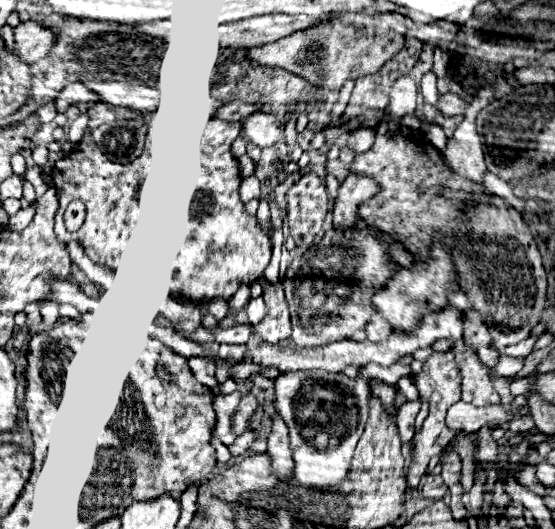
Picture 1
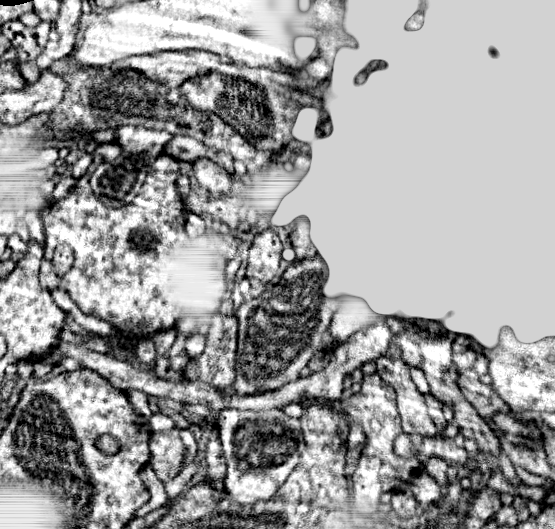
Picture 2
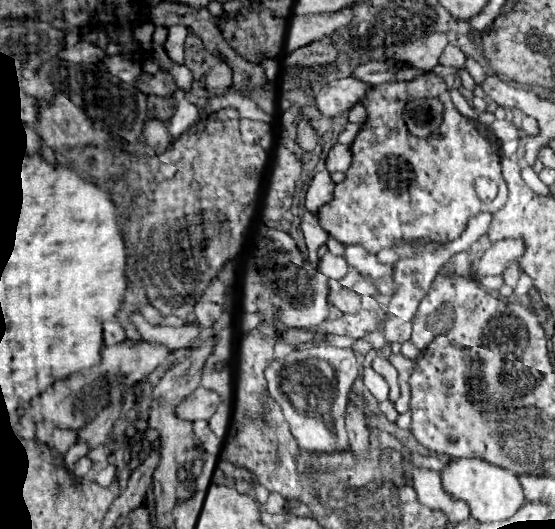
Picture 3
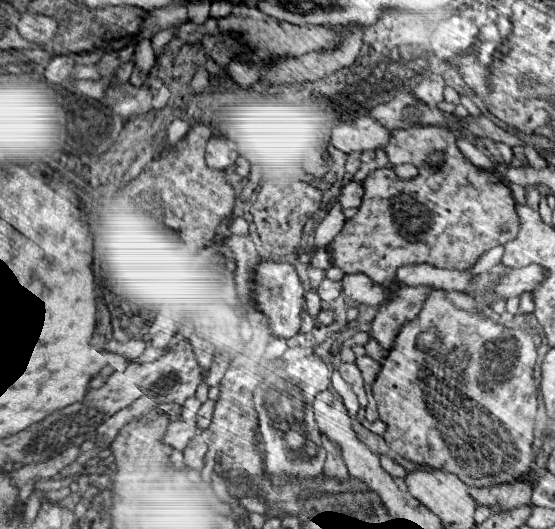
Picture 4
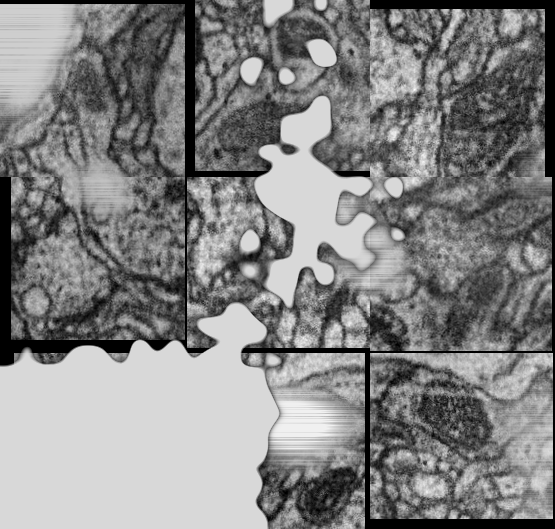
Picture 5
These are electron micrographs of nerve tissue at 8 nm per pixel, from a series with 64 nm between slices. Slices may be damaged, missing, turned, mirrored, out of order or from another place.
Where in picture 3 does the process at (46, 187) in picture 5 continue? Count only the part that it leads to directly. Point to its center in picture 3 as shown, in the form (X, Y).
(549, 159)

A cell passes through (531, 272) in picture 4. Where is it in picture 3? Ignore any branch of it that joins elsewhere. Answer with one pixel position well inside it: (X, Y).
(503, 254)

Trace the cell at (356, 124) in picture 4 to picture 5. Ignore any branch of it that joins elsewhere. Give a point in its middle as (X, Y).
(433, 487)

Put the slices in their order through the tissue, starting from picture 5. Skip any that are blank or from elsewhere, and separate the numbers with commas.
5, 2, 1, 3, 4

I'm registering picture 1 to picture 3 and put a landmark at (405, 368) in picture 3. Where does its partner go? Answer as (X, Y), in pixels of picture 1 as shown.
(222, 402)

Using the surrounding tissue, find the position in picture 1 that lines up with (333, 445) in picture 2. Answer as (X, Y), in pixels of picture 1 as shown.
(393, 417)

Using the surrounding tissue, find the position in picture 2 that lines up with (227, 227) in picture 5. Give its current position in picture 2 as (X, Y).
(388, 451)

